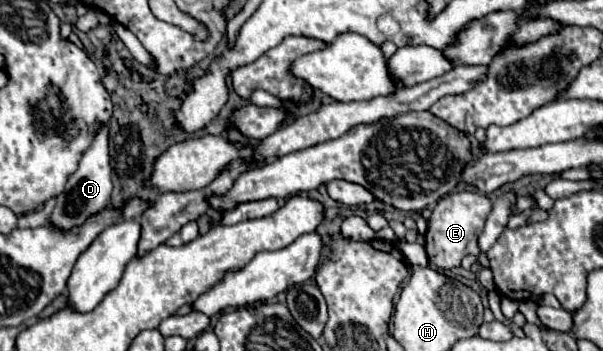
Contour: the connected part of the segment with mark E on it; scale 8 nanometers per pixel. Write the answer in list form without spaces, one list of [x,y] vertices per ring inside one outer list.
[[[463,191],[463,193],[451,193],[443,197],[437,207],[433,209],[433,215],[429,219],[429,229],[425,235],[425,249],[429,263],[439,269],[455,269],[461,265],[461,259],[469,253],[477,255],[477,237],[483,231],[485,219],[491,211],[491,199],[487,195],[479,195],[477,191]]]

